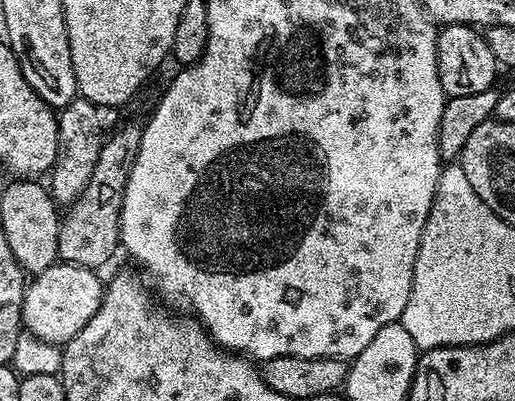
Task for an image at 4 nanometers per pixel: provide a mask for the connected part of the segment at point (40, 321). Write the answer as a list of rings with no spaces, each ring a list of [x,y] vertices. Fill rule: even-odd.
[[[57,262],[50,266],[50,270],[42,270],[42,274],[31,277],[24,290],[23,327],[42,342],[59,346],[67,344],[86,322],[90,322],[90,318],[94,318],[102,302],[106,284],[96,276],[99,275],[91,268]]]

